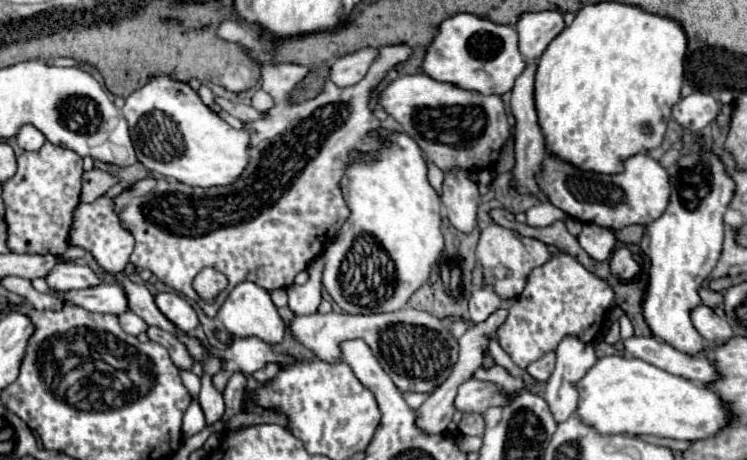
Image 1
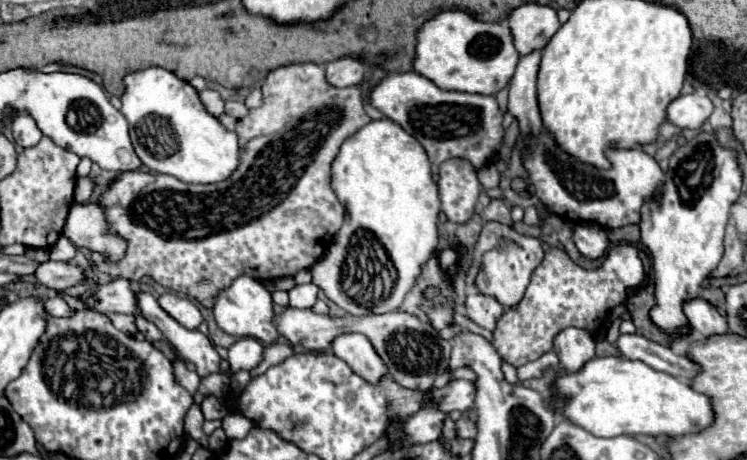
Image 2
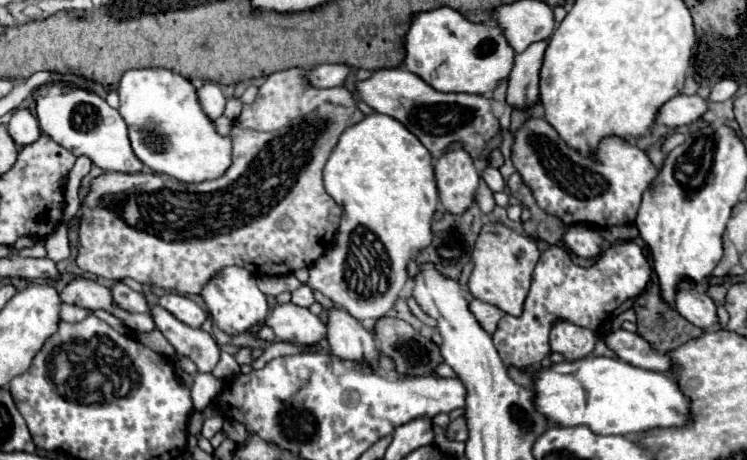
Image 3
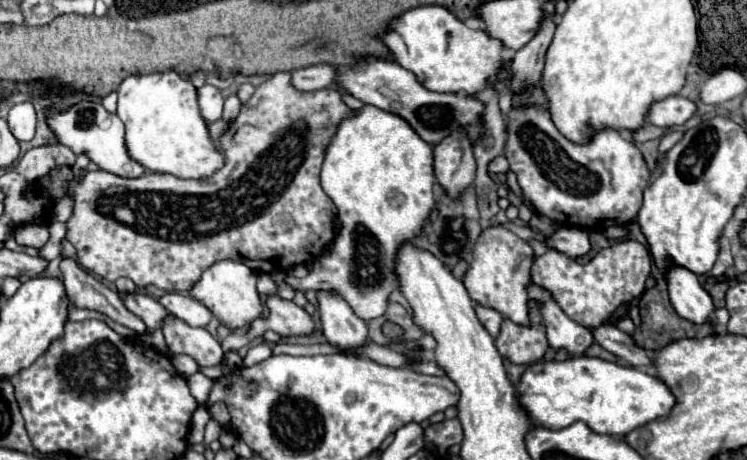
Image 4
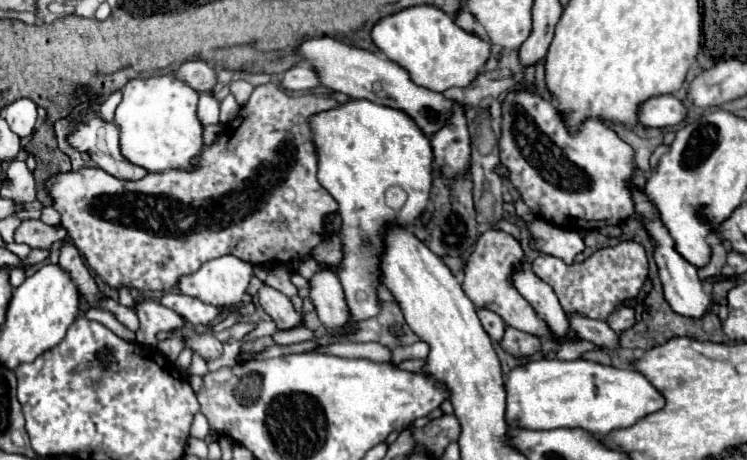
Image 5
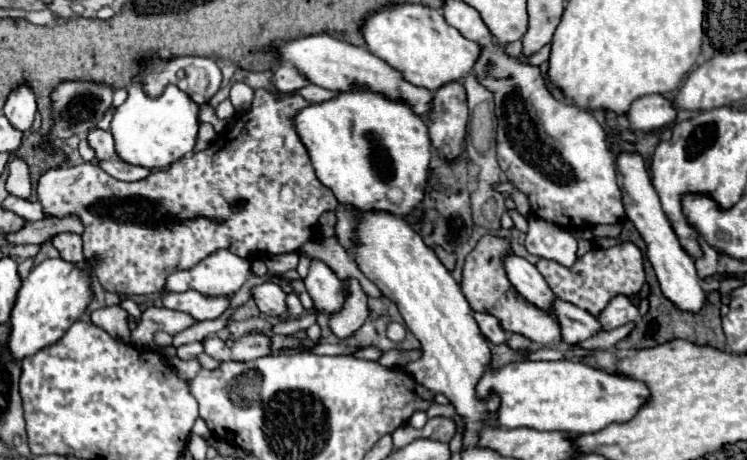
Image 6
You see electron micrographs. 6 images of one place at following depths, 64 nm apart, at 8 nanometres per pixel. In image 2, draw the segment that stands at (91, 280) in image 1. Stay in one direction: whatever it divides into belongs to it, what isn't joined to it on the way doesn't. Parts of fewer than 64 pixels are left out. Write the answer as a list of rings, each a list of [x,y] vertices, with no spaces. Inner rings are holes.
[[[46,260],[46,262],[40,262],[36,266],[34,278],[40,284],[46,284],[46,286],[56,288],[56,290],[62,290],[62,288],[76,286],[82,280],[82,268],[80,266],[70,266],[66,262]]]

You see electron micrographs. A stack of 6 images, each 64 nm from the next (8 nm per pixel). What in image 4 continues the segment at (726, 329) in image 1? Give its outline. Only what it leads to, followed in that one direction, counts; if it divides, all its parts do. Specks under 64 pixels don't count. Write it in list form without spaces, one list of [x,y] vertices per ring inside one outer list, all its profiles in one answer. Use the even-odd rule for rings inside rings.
[[[670,264],[664,272],[668,282],[668,294],[670,302],[678,316],[702,324],[708,322],[714,314],[714,304],[710,294],[700,286],[698,276],[694,272],[688,272],[688,268],[680,268],[676,264]]]

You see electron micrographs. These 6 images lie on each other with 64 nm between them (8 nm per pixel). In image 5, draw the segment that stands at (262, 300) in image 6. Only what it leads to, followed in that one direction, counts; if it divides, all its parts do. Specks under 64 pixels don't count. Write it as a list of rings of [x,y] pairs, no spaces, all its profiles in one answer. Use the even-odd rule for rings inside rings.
[[[262,286],[258,290],[258,304],[264,308],[264,312],[278,324],[280,330],[290,330],[294,326],[302,324],[302,314],[298,314],[292,304],[290,298],[284,296],[282,292],[278,292],[272,286]]]

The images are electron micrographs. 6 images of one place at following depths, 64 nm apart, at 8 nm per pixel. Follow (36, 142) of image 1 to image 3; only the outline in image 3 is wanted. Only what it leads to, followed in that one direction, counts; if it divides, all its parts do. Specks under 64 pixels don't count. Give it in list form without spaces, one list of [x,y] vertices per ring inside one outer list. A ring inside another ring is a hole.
[[[30,108],[12,112],[12,118],[8,122],[8,132],[14,138],[14,142],[22,144],[22,146],[34,144],[40,138],[40,128],[38,128],[38,122]]]

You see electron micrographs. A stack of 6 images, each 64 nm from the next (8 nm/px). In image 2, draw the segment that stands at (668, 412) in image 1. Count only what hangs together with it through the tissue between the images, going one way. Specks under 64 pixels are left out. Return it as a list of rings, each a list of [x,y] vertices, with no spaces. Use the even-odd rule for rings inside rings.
[[[596,356],[578,372],[554,376],[550,386],[554,388],[554,394],[550,394],[552,412],[602,438],[620,434],[680,436],[700,432],[714,420],[710,400],[704,394],[694,392],[686,382],[666,372],[622,356]]]

